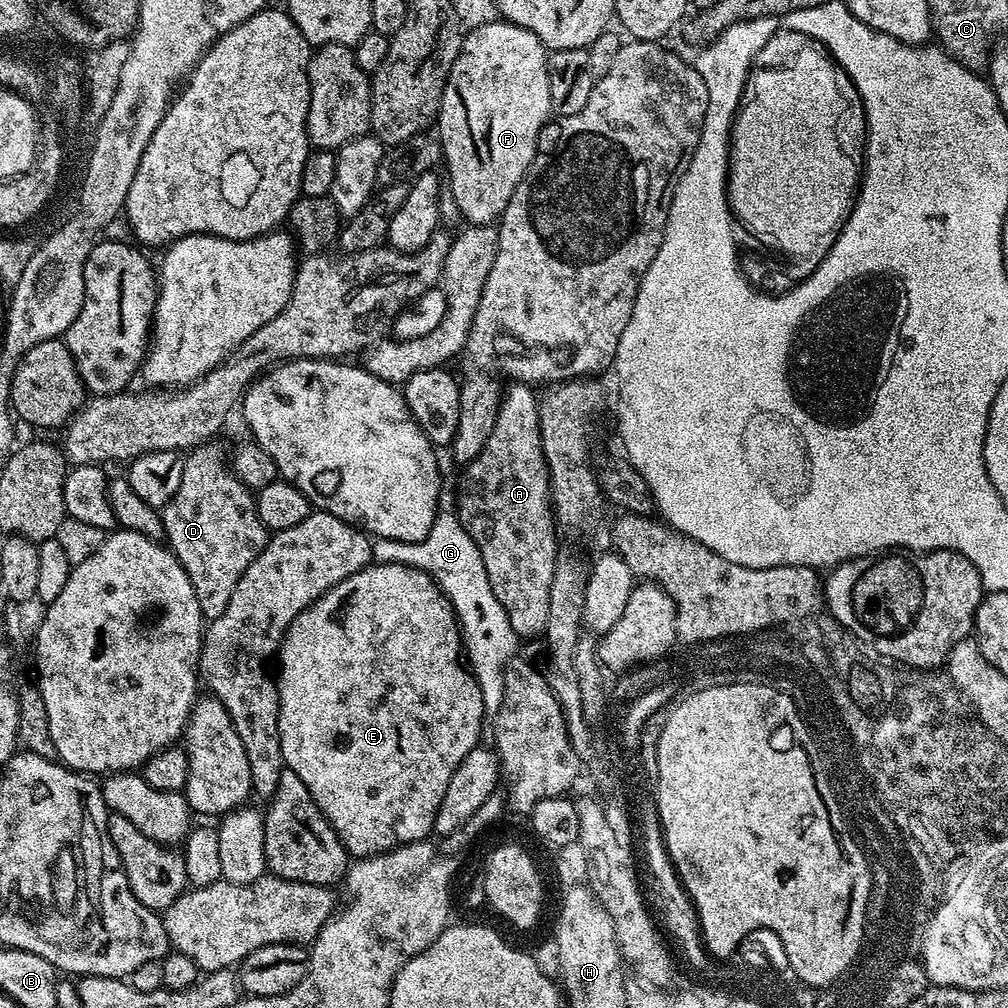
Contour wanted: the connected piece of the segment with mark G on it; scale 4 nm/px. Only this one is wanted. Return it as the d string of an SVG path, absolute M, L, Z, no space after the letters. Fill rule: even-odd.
M437 511L430 534L418 542L373 539L372 559L378 564L405 564L422 570L442 589L456 612L462 648L482 690L485 713L496 718L500 715L504 694L504 668L517 655L518 637L510 626L510 618L506 618L506 610L502 610L502 602L498 602L494 590L490 590L490 578L486 578L486 566L482 566L482 554L474 538L470 538L455 511L444 511Z

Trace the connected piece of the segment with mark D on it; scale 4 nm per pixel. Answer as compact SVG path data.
M209 442L199 448L191 449L183 457L184 469L182 482L173 494L169 504L162 509L164 534L167 547L177 562L184 567L190 578L190 586L194 586L194 594L198 598L201 617L211 622L226 614L226 605L230 602L230 594L234 594L234 586L238 586L238 578L246 574L246 566L258 558L258 554L268 544L270 533L262 526L256 509L256 498L253 489L248 488L234 475L226 463L226 456Z

